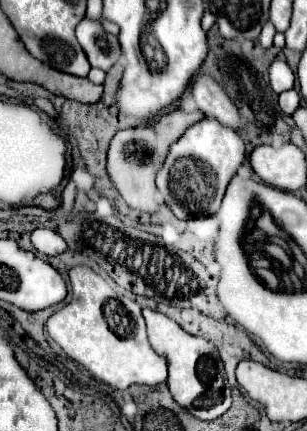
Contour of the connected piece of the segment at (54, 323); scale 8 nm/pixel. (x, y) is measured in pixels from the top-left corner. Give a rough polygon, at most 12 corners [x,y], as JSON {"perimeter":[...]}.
{"perimeter":[[88,266],[46,322],[72,360],[116,390],[166,382],[140,306]]}

